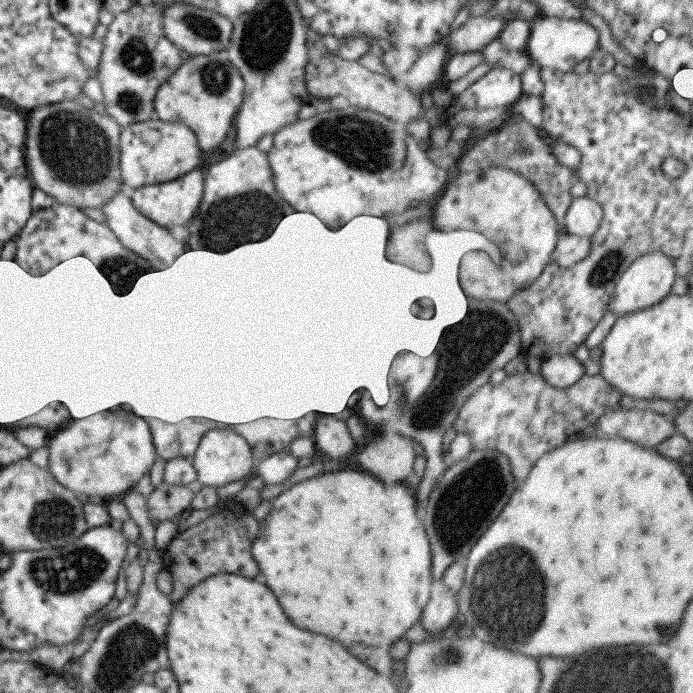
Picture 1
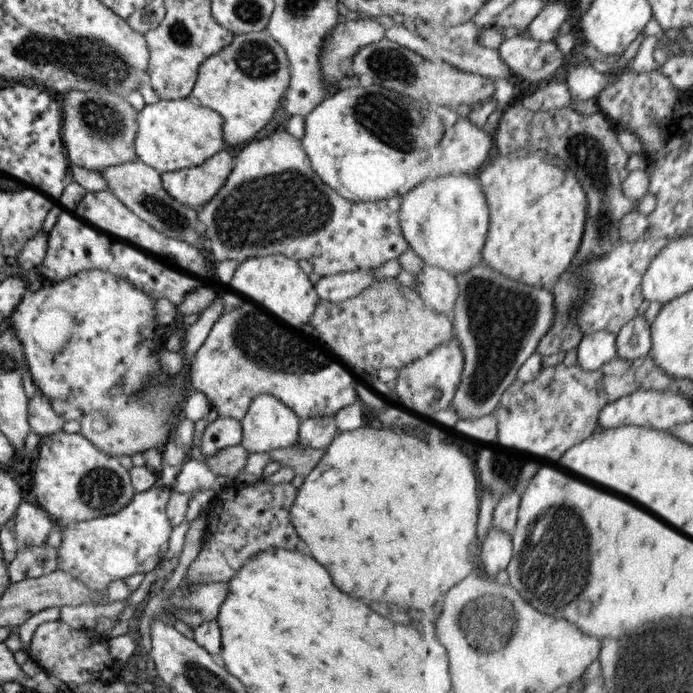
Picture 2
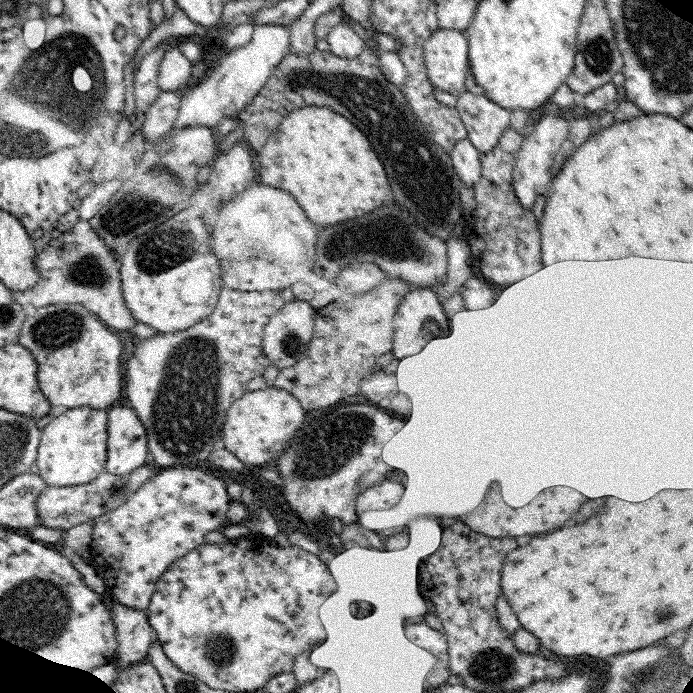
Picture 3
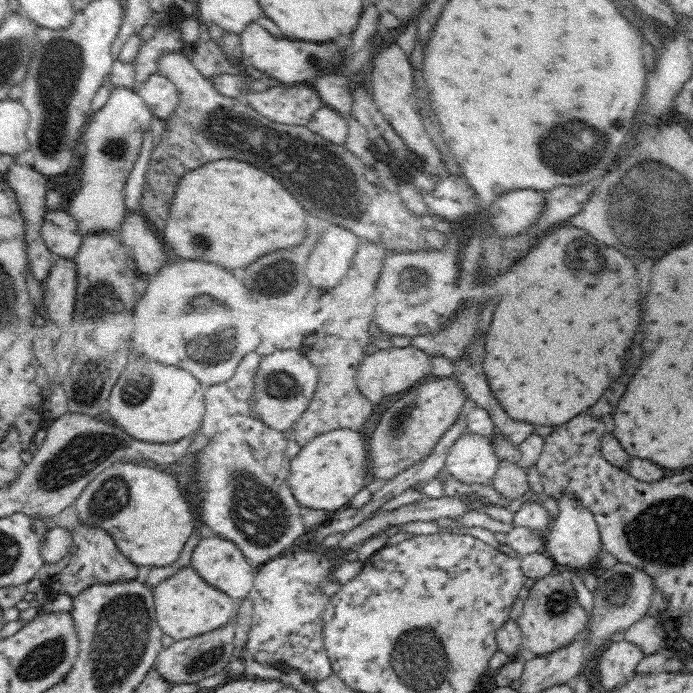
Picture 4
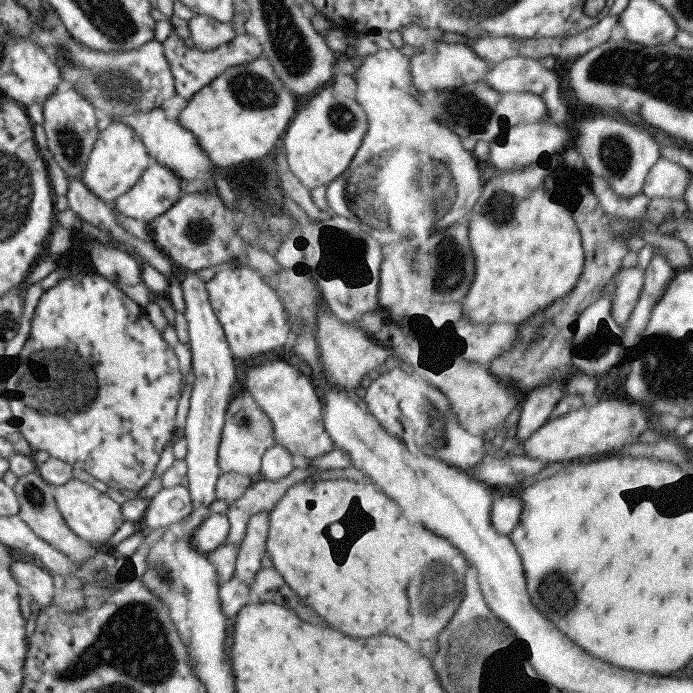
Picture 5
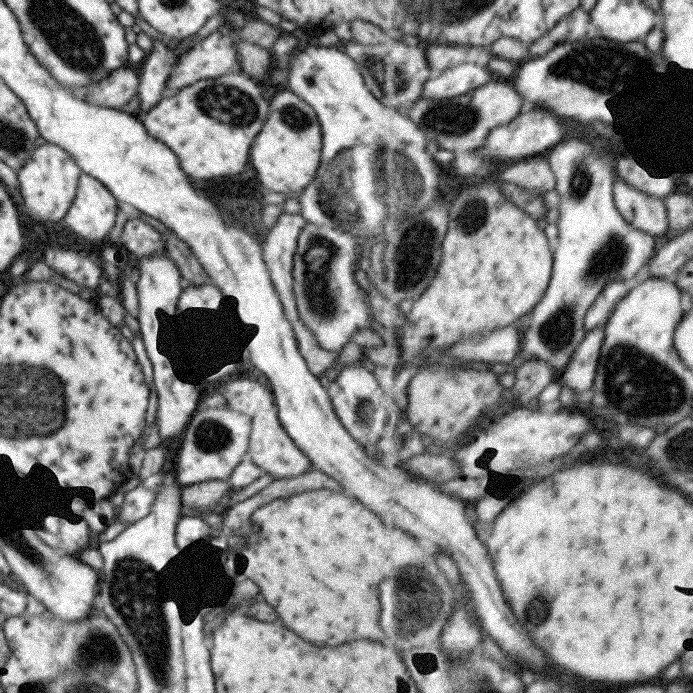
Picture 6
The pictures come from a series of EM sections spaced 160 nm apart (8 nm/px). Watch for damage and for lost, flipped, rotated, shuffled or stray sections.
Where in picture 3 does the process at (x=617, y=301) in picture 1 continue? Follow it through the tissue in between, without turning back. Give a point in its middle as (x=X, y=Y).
(x=446, y=57)

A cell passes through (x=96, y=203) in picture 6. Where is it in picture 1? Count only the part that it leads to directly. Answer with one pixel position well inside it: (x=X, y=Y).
(x=170, y=203)

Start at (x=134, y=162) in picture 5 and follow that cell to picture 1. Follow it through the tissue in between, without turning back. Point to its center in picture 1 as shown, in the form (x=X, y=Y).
(x=151, y=152)

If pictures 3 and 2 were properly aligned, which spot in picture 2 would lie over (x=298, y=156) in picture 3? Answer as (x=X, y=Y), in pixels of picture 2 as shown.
(x=527, y=191)

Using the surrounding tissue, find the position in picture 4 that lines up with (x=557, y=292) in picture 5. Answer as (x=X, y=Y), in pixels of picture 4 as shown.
(x=278, y=173)

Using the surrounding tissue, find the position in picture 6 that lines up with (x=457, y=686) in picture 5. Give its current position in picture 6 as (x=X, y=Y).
(x=435, y=690)

